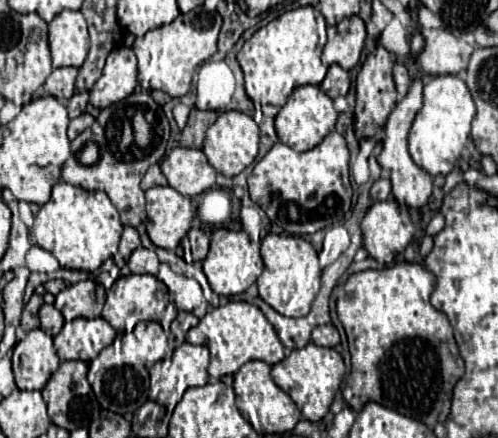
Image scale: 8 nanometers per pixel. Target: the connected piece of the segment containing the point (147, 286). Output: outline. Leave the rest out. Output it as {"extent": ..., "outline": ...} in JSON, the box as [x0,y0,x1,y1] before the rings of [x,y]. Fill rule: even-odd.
{"extent":[103,275,178,359],"outline":[[[129,275],[129,277],[119,277],[113,287],[107,291],[107,303],[103,307],[103,319],[111,323],[111,327],[117,331],[117,333],[130,333],[134,330],[139,321],[160,321],[163,333],[168,334],[167,346],[165,351],[167,352],[160,359],[165,357],[171,358],[175,350],[174,335],[171,331],[166,332],[164,330],[170,330],[171,323],[177,317],[178,310],[174,303],[169,302],[169,291],[165,289],[165,283],[159,281],[157,277],[153,275]]]}

